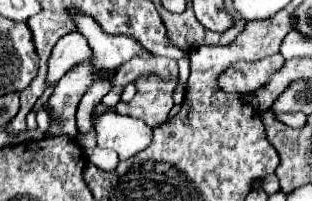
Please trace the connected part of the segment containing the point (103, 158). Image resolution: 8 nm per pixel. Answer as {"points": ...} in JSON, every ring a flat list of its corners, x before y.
{"points":[[94,147,94,149,86,151,86,155,88,155,88,159,90,159,96,167,100,167,102,171,112,171,112,169,120,163,115,151,100,149,100,147]]}

